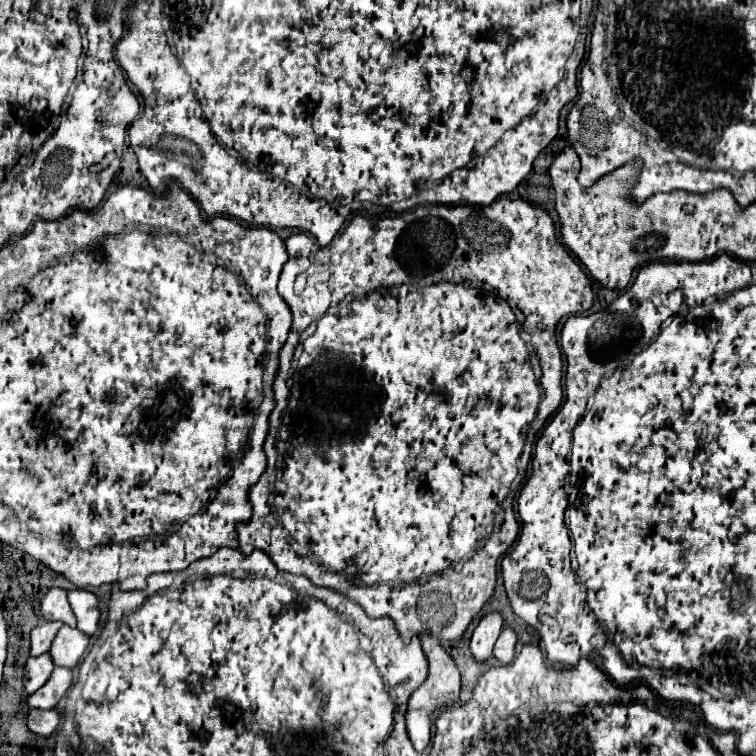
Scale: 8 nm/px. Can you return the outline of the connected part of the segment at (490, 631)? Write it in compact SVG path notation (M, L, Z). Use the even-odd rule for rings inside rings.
M498 612L484 614L478 626L474 628L472 640L470 640L470 650L476 660L484 662L486 658L492 656L492 648L502 632L502 616Z

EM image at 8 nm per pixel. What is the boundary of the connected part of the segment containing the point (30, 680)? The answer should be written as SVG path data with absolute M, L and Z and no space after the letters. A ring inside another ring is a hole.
M48 654L28 658L28 662L24 666L24 692L28 696L34 694L40 686L46 684L52 670L54 670L54 662L52 662L52 658Z

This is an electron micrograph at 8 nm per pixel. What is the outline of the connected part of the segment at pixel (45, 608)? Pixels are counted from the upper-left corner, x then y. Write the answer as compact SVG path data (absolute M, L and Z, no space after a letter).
M52 588L46 592L46 596L40 602L40 612L44 620L60 620L62 624L76 626L76 616L66 600L66 590Z

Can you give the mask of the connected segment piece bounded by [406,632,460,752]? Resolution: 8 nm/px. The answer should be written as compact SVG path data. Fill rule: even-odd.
M428 632L420 634L420 642L422 642L422 650L430 662L428 678L412 692L412 696L408 700L408 710L406 710L406 730L408 730L412 746L418 752L422 752L430 744L430 728L432 728L430 714L438 708L446 708L446 706L458 702L458 696L460 696L460 672L452 660L452 656L444 650L440 640L436 640L436 636L428 636Z

